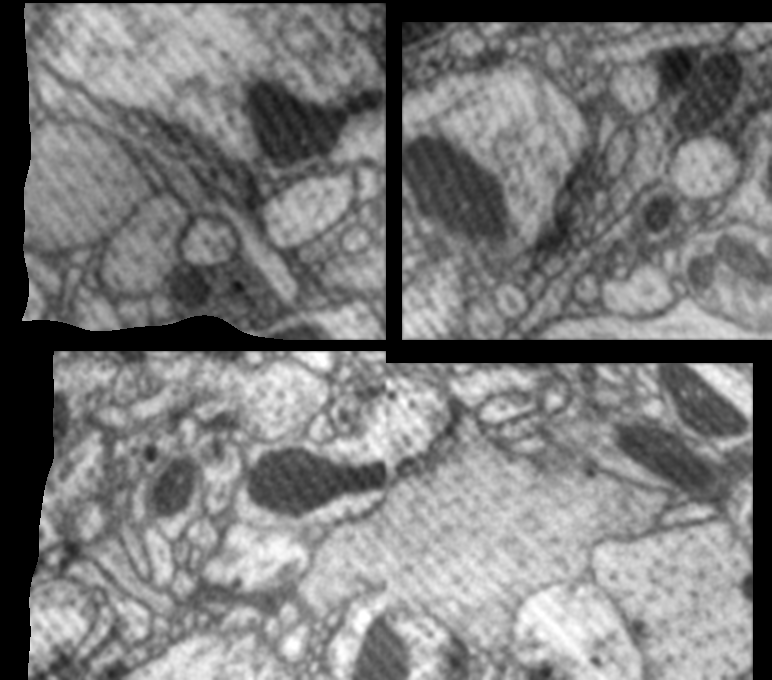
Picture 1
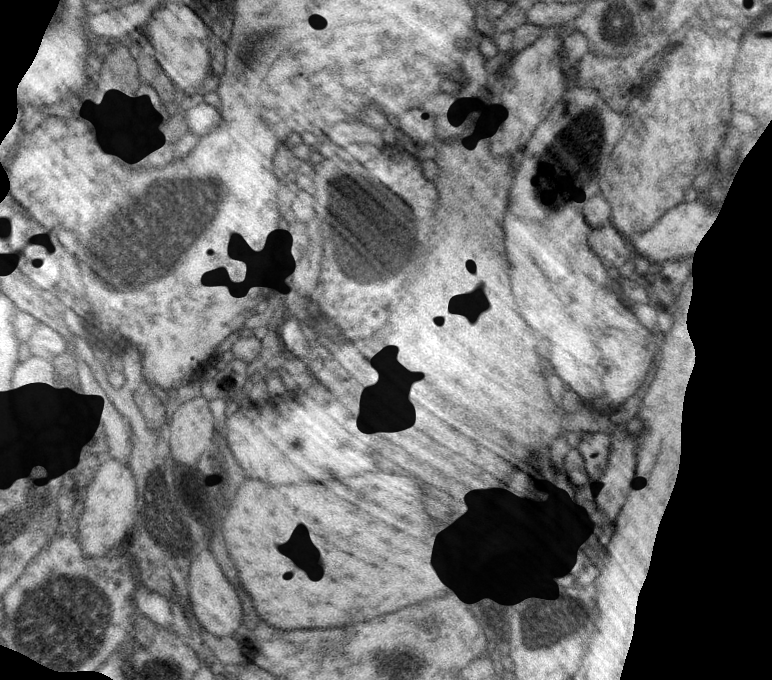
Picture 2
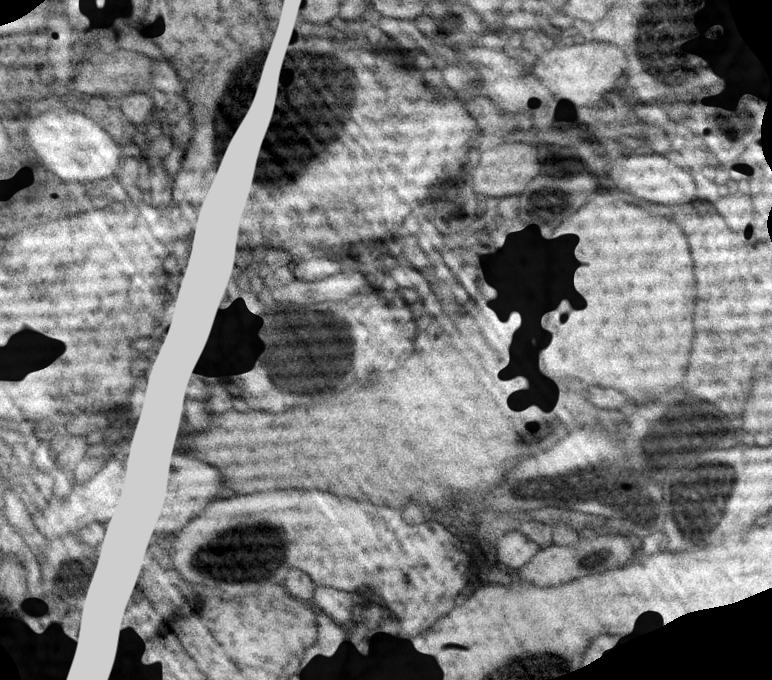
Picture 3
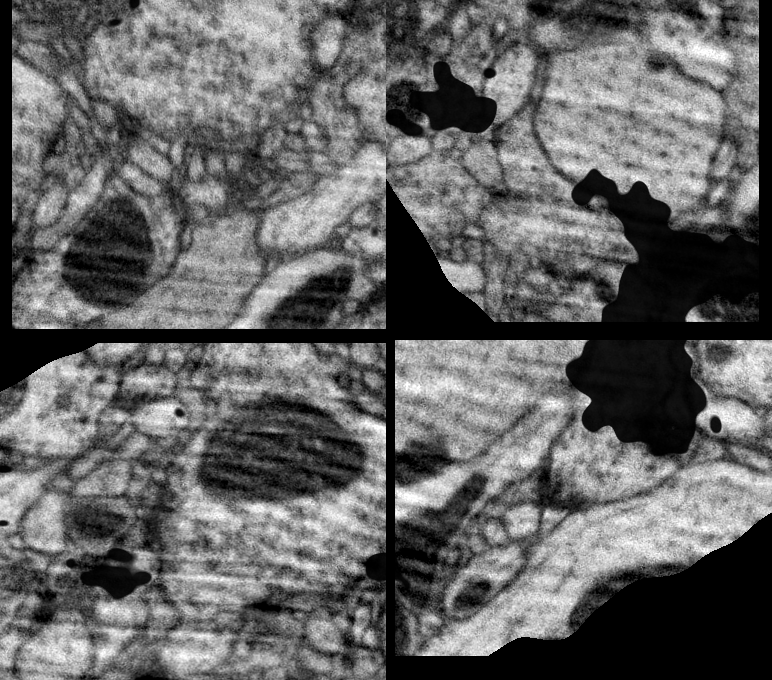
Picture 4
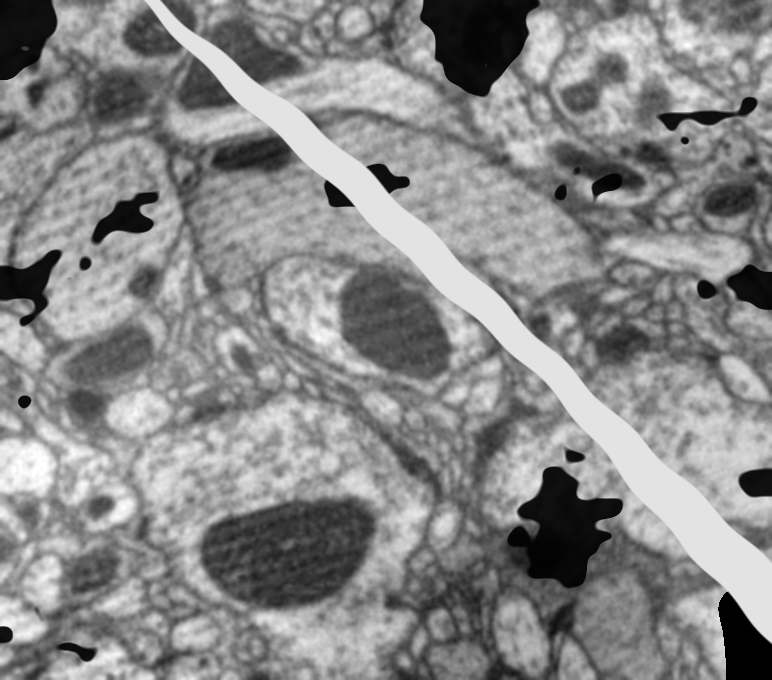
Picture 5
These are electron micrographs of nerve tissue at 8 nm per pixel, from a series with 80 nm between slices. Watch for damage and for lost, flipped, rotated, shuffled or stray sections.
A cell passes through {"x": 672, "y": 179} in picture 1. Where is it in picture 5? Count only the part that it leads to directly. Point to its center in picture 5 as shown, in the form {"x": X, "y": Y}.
{"x": 19, "y": 465}

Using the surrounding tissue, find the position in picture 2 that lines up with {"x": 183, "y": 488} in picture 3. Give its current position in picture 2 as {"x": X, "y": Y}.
{"x": 521, "y": 100}

